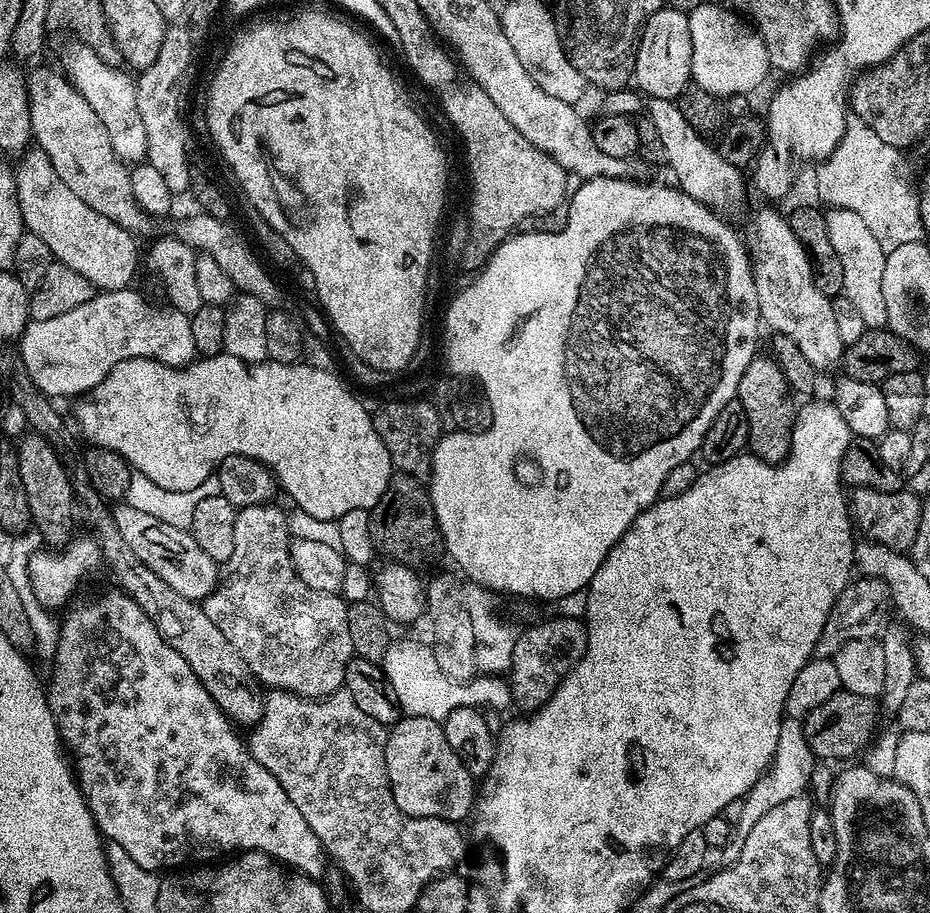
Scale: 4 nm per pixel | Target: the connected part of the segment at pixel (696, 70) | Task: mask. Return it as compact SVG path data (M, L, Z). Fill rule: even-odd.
M706 2L689 11L691 72L695 87L717 98L751 95L771 73L772 67L765 43L756 30L741 21L737 13ZM727 10L727 11L726 11Z

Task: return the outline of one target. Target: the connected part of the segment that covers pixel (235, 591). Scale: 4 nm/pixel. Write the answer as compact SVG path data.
M269 502L246 506L236 513L234 522L234 554L230 554L227 564L223 565L222 575L219 577L215 590L204 601L202 606L206 610L206 615L210 617L210 622L230 638L234 650L242 654L242 658L247 662L252 675L256 677L261 685L269 684L267 687L281 692L292 692L295 696L307 696L309 700L319 700L329 696L331 692L339 692L344 686L344 675L348 661L352 659L354 653L350 642L350 622L348 621L348 604L343 596L334 592L323 592L322 590L310 590L302 578L294 570L294 562L290 562L290 535L288 530L288 516L280 508L275 508L275 503Z

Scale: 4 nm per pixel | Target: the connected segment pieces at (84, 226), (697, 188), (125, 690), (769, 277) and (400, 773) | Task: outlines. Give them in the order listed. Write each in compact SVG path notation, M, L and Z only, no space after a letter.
M25 151L18 161L20 165L14 168L14 179L24 227L50 246L53 261L82 274L93 289L113 292L129 287L136 276L137 237L118 226L118 222L110 222L110 218L86 206L86 202L58 178L44 152Z
M649 97L644 108L661 136L665 165L670 168L680 191L711 208L723 208L741 196L743 169L725 159L713 143L706 142L707 139L686 122L675 101Z
M111 591L104 592L101 596L86 601L85 604L73 603L63 613L63 615L65 614L64 620L62 616L59 621L58 650L50 662L52 681L47 681L46 684L48 705L54 714L54 722L58 726L65 749L70 753L70 760L74 765L74 775L90 806L92 817L96 827L100 829L101 837L105 841L122 846L122 850L126 850L126 854L130 854L130 858L134 858L134 862L138 862L138 866L157 874L187 865L189 863L189 861L187 862L188 855L191 852L228 852L224 854L266 852L289 869L299 872L301 876L323 877L326 872L326 867L324 868L326 853L320 844L320 839L312 833L306 818L302 818L298 806L294 806L294 802L290 802L290 798L286 798L286 790L282 790L278 778L274 778L274 774L270 774L270 770L266 770L266 766L262 766L252 757L247 743L241 737L240 740L236 737L237 729L232 721L224 715L224 711L216 705L214 698L210 698L210 694L206 690L206 686L202 686L198 674L194 674L194 670L190 670L190 662L186 662L186 658L182 658L182 654L178 654L178 650L174 650L174 646L170 646L164 641L162 634L158 634L154 622L150 622L150 618L146 618L146 614L138 606L138 602L134 602L134 598L130 598L122 591Z
M770 208L758 211L750 224L750 238L747 237L746 244L752 261L752 276L755 278L761 321L767 327L769 325L773 333L790 337L817 370L832 368L835 364L837 367L843 359L846 345L839 337L832 300L814 286L812 261L790 228L787 217Z
M401 715L388 728L386 742L386 774L392 787L392 797L402 810L418 818L442 818L461 822L473 815L478 784L462 766L462 760L446 742L441 721Z

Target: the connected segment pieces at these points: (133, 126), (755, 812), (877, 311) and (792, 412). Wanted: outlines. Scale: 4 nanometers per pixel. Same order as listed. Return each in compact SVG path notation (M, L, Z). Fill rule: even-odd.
M79 42L64 56L63 75L76 87L78 94L90 102L90 110L102 118L102 126L106 126L106 134L110 138L110 146L114 146L114 154L125 162L140 162L148 155L146 150L146 126L142 126L142 114L138 114L138 94L135 79L123 67L108 64L89 48Z
M786 716L779 727L778 746L775 747L775 758L772 760L768 771L764 773L749 790L744 797L741 817L735 825L734 833L728 840L726 846L720 850L720 856L725 865L733 864L742 852L742 845L745 841L749 828L762 818L767 811L772 810L774 806L780 806L782 802L789 801L790 798L803 795L807 789L813 774L814 768L818 765L817 759L810 750L809 743L806 742L803 721L799 718Z
M829 207L826 212L826 230L830 230L830 242L834 245L834 254L838 254L838 262L842 262L844 279L842 295L850 298L850 302L854 302L865 329L885 327L888 319L886 297L882 295L882 270L886 270L884 261L886 254L882 247L858 214L850 210Z
M758 354L752 359L750 366L746 366L746 371L742 373L742 382L738 382L736 399L742 402L742 410L746 410L748 448L751 455L769 462L783 460L792 444L792 430L796 427L798 415L798 400L786 380L786 375L771 355Z

